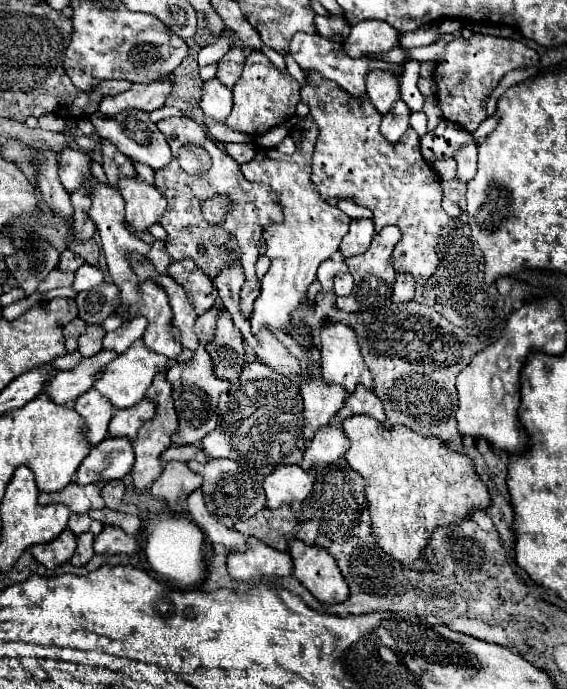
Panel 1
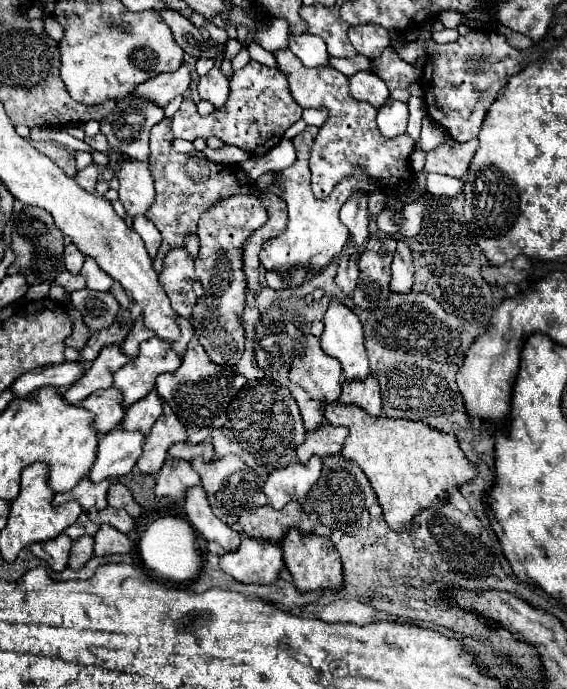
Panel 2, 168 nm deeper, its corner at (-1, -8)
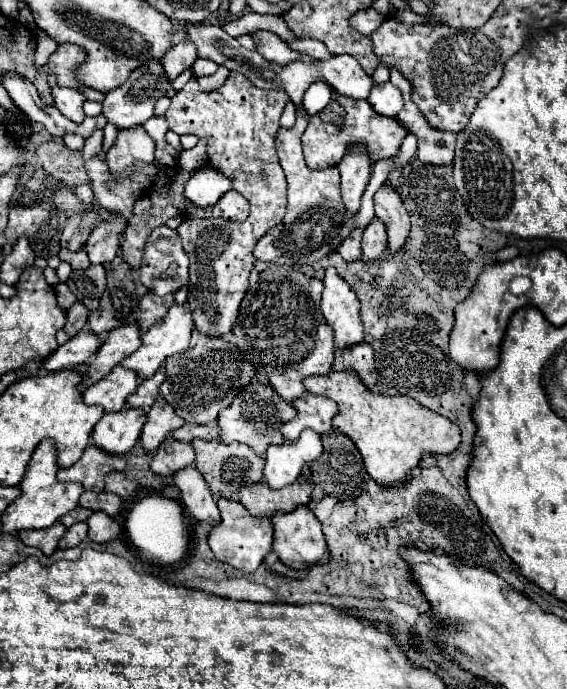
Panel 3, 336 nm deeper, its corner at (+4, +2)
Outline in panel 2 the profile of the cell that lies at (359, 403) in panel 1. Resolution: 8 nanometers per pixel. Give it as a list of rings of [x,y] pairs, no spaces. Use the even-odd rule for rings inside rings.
[[[367,376],[365,380],[343,380],[343,394],[339,398],[343,404],[355,404],[367,410],[371,416],[379,416],[381,412],[381,394],[375,376]]]

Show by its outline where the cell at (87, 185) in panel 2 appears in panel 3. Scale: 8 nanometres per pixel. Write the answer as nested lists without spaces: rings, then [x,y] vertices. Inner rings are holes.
[[[102,130],[94,132],[94,134],[86,140],[86,144],[84,144],[84,148],[82,148],[82,158],[84,158],[84,160],[90,160],[90,158],[94,158],[100,150],[102,150]]]

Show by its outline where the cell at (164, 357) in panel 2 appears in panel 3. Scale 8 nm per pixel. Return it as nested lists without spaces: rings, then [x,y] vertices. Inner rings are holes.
[[[174,304],[174,306],[168,310],[168,316],[166,316],[164,320],[152,324],[152,326],[142,334],[142,346],[140,346],[134,354],[126,356],[120,364],[122,364],[124,368],[128,368],[128,370],[134,370],[140,380],[146,380],[146,378],[150,378],[150,376],[164,364],[164,360],[166,360],[168,356],[180,354],[180,352],[184,352],[184,350],[188,348],[192,330],[194,330],[194,322],[192,322],[192,316],[190,316],[190,308],[186,308],[186,304],[184,304],[184,306]]]

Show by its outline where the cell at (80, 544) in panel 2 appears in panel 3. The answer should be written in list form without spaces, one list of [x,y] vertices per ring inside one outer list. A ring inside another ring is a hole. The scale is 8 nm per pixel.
[[[76,522],[74,526],[70,526],[66,530],[66,534],[62,536],[60,540],[60,548],[72,548],[72,546],[78,546],[86,540],[86,534],[88,534],[88,524],[86,522]]]

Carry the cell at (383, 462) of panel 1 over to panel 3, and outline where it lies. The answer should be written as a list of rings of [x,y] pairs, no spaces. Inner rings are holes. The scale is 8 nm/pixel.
[[[332,372],[330,376],[308,376],[304,380],[304,386],[310,394],[330,398],[338,404],[340,412],[332,420],[332,428],[338,430],[340,434],[346,434],[356,444],[356,448],[360,450],[360,454],[364,458],[364,466],[366,466],[368,474],[382,488],[396,488],[396,486],[406,484],[406,480],[410,480],[412,468],[416,468],[422,462],[424,454],[432,454],[432,456],[450,454],[450,452],[458,450],[458,446],[460,446],[460,428],[456,424],[452,424],[448,418],[444,418],[436,412],[430,412],[426,406],[418,404],[410,396],[374,394],[368,388],[364,388],[362,382],[358,382],[358,376],[354,376],[352,372]]]

